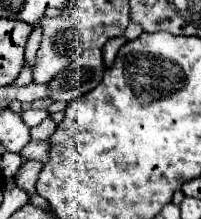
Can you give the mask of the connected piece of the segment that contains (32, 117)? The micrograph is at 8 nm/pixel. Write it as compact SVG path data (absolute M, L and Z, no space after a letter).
M26 109L26 111L22 111L22 113L20 113L22 121L24 121L26 125L30 125L30 127L38 125L38 123L40 123L40 121L44 121L48 115L50 115L50 113L48 113L48 111L44 111L44 109Z

